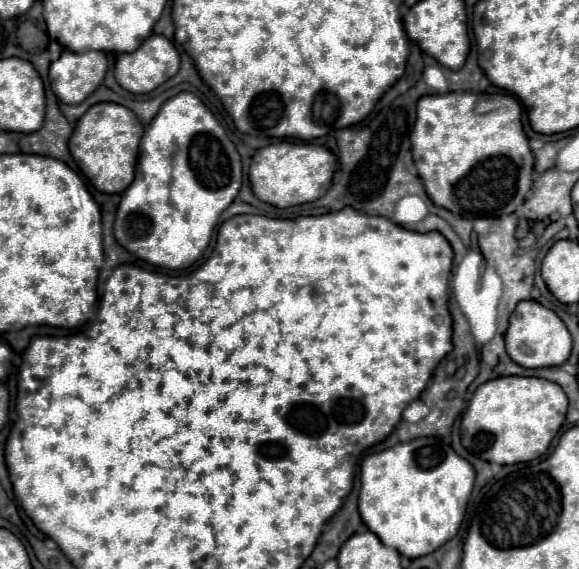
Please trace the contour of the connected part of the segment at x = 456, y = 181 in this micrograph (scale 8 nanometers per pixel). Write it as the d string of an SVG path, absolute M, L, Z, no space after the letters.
M446 93L418 101L418 119L410 135L412 157L430 201L466 219L500 217L514 213L532 187L534 155L522 129L522 107L512 95Z

